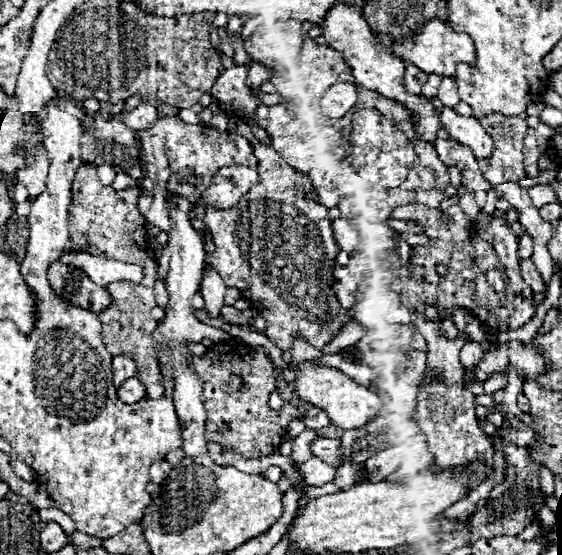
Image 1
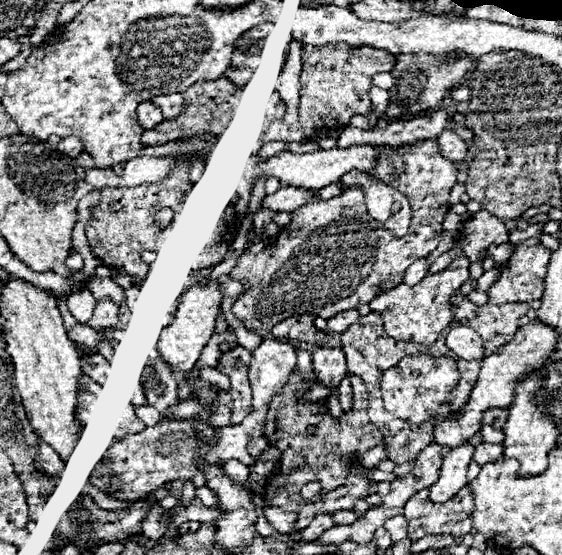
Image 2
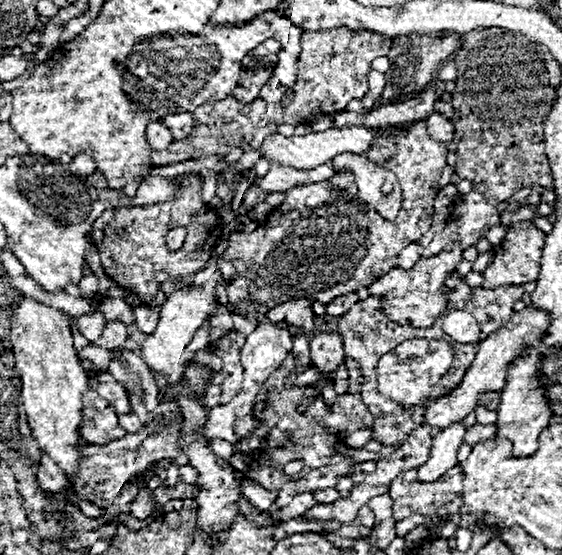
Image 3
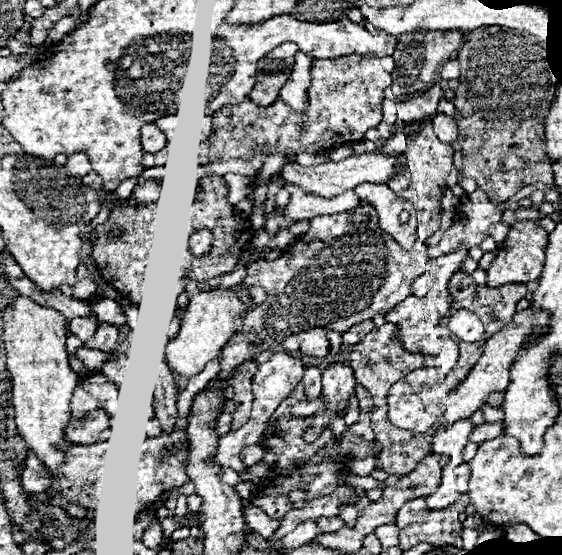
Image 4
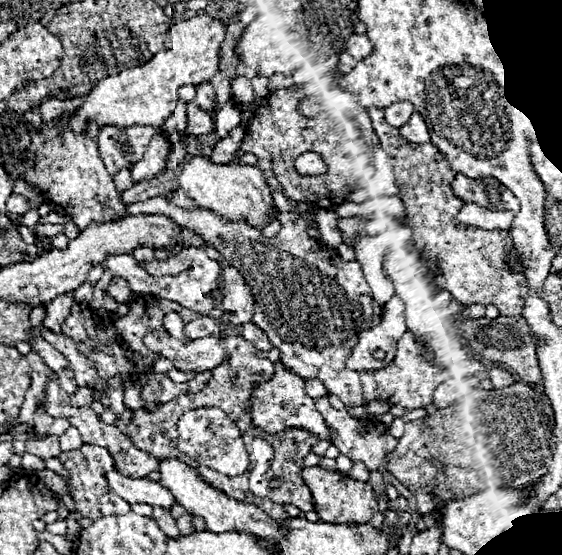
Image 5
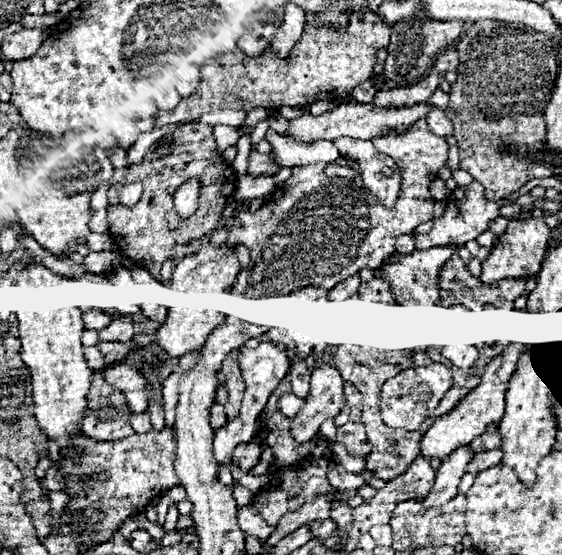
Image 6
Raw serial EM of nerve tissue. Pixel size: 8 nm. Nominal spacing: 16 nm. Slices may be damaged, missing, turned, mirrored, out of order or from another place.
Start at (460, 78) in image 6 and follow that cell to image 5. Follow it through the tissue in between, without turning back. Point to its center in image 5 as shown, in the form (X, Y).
(497, 439)

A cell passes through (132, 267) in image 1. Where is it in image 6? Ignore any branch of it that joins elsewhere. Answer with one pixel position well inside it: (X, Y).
(287, 37)

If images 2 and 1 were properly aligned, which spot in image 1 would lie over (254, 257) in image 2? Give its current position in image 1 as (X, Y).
(268, 324)

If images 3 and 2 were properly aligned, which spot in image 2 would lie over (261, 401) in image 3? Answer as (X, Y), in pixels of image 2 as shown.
(272, 421)

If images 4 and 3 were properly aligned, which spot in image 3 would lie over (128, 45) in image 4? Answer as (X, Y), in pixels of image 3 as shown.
(134, 45)

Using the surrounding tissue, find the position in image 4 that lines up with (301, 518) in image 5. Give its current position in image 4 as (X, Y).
(532, 297)

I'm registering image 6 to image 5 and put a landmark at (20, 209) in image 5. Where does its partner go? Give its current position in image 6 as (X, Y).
(145, 537)

